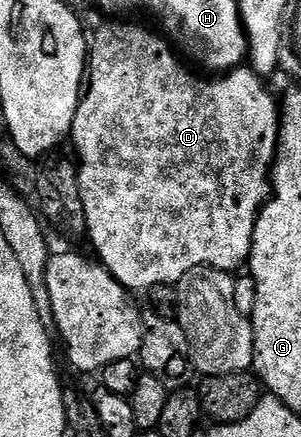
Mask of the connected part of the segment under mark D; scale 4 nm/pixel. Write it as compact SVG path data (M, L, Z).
M110 22L95 32L88 46L88 85L81 95L78 111L74 117L72 143L78 153L76 165L80 180L80 200L84 200L86 234L94 245L93 253L106 271L125 286L127 291L150 290L153 286L177 284L188 272L201 266L217 270L238 272L250 261L252 236L256 220L272 193L272 167L278 153L278 128L280 125L280 102L270 95L263 75L252 68L239 68L221 76L197 78L180 59L175 47L161 33L153 34L134 22Z

